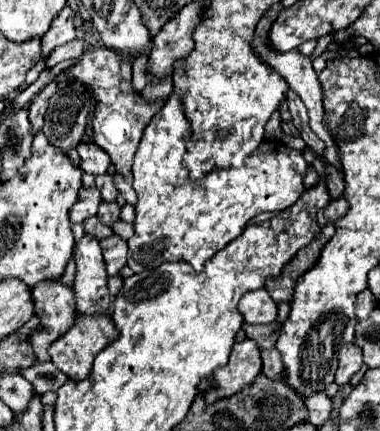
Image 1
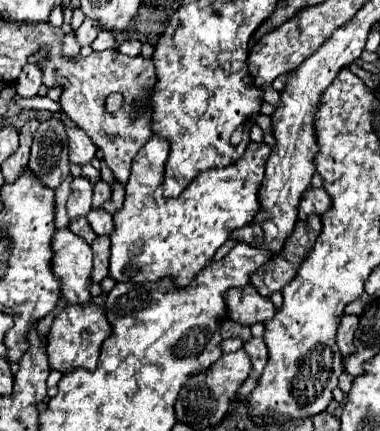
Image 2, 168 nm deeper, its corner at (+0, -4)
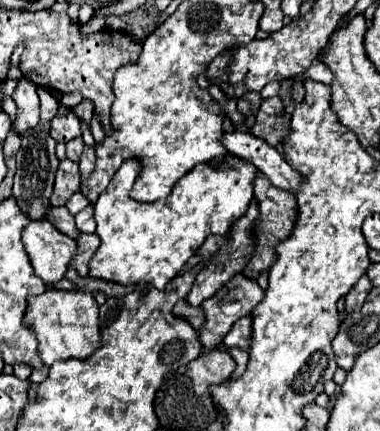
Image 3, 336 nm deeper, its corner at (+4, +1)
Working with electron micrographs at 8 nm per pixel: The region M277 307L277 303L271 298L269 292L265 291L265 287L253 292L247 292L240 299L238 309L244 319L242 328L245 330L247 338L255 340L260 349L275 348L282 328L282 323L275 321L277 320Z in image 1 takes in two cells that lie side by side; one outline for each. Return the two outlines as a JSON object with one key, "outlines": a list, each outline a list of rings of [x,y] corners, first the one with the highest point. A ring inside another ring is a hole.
{"outlines":[[[[264,288],[253,292],[247,292],[240,299],[238,309],[241,312],[244,323],[252,325],[268,324],[276,322],[278,305]]],[[[277,321],[260,325],[243,323],[242,328],[247,338],[255,340],[260,349],[273,349],[281,333],[282,323]]]]}

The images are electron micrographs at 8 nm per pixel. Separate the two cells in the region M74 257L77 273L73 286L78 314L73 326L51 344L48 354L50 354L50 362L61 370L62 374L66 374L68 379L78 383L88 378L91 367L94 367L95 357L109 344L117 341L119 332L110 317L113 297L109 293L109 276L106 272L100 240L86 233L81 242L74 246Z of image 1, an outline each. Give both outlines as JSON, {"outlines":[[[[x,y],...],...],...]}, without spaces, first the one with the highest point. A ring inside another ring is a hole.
{"outlines":[[[[85,234],[74,246],[76,275],[73,282],[76,310],[85,315],[110,315],[113,297],[109,293],[105,259],[100,240]]],[[[78,313],[73,326],[49,347],[50,362],[61,370],[62,374],[66,374],[68,379],[78,383],[88,378],[91,367],[94,367],[95,357],[109,344],[116,342],[117,338],[119,338],[119,332],[115,329],[110,315]]]]}

